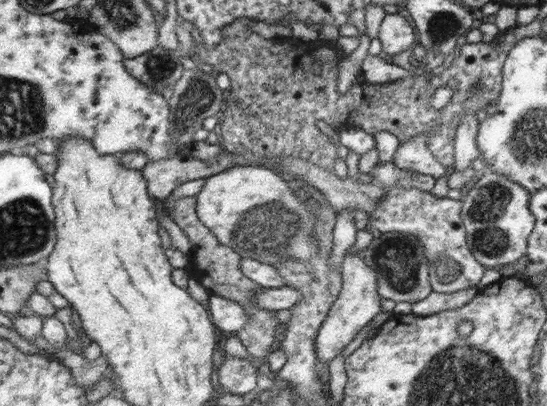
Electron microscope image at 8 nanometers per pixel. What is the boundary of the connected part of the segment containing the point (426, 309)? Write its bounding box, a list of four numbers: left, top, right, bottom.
[411,286,477,316]

